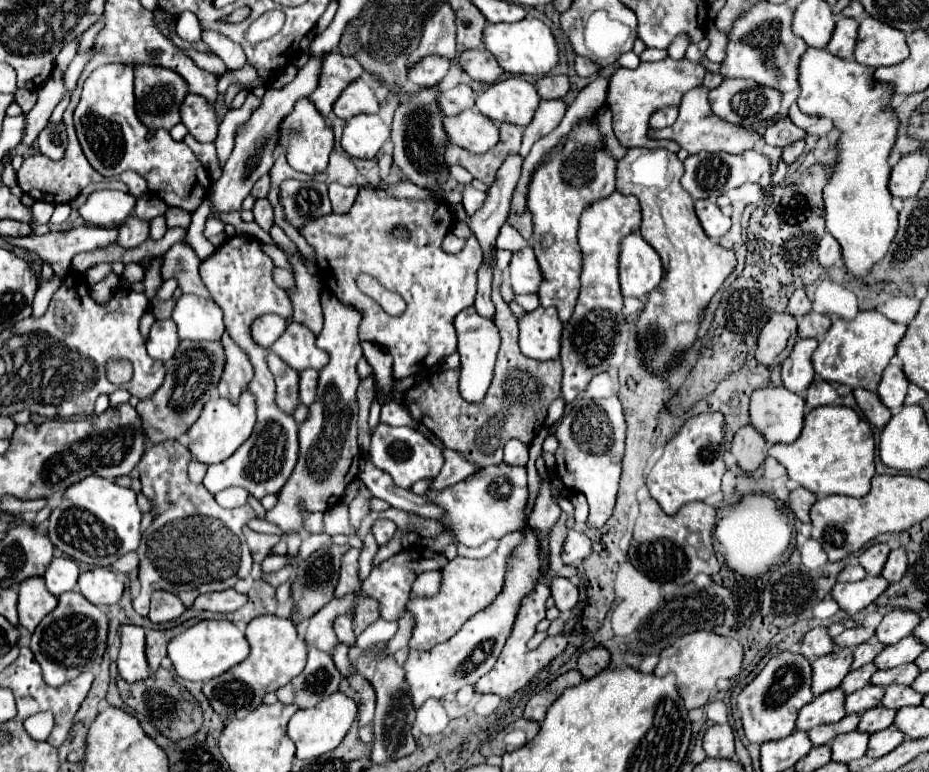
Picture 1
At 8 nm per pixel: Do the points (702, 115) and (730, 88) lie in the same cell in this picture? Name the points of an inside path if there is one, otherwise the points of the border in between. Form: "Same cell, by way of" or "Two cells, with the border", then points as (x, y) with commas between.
Two cells, with the border (710, 90), (708, 100), (713, 113), (725, 121), (747, 128)

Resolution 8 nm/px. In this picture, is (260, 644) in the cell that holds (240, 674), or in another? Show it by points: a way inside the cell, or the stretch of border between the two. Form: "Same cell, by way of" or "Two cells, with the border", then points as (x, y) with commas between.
Same cell, by way of (252, 658)

